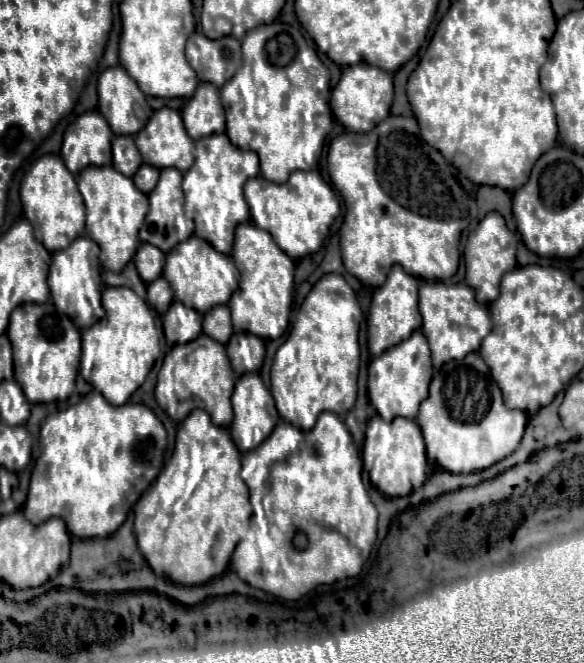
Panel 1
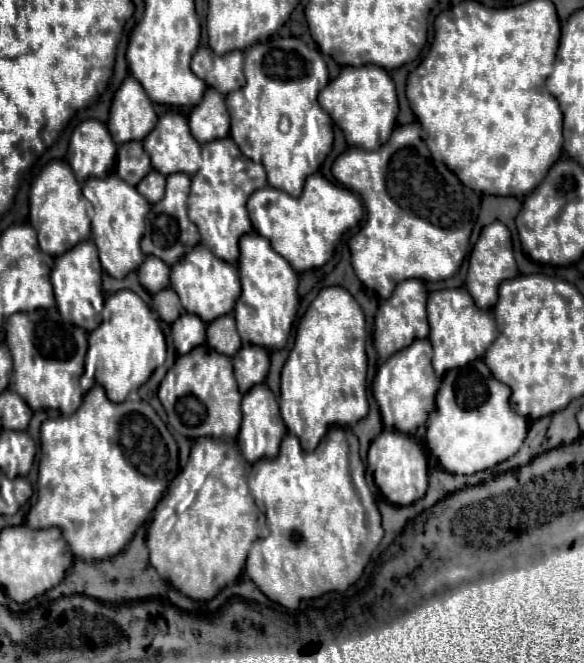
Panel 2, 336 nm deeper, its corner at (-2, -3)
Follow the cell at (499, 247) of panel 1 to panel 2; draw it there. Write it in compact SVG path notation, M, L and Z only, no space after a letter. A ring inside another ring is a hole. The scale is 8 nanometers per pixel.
M500 221L490 223L488 227L482 229L478 243L474 245L470 259L468 259L468 273L466 273L466 289L470 291L474 303L478 303L478 307L490 311L496 301L498 301L498 285L504 279L512 279L516 277L516 263L514 263L514 255L512 255L512 241L510 241L510 231L506 225L502 225Z

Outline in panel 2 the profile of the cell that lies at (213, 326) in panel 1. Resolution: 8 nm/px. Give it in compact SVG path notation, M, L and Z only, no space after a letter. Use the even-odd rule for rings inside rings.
M224 315L214 323L208 323L208 345L228 357L232 357L240 349L240 335L236 331L232 315Z

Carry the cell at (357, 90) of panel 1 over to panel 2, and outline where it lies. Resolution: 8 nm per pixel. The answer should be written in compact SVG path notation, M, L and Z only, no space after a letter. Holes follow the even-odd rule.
M378 65L362 67L342 67L340 75L330 81L318 95L318 103L332 117L332 121L342 129L348 145L374 151L390 137L396 115L398 115L398 97L394 81L386 69Z

